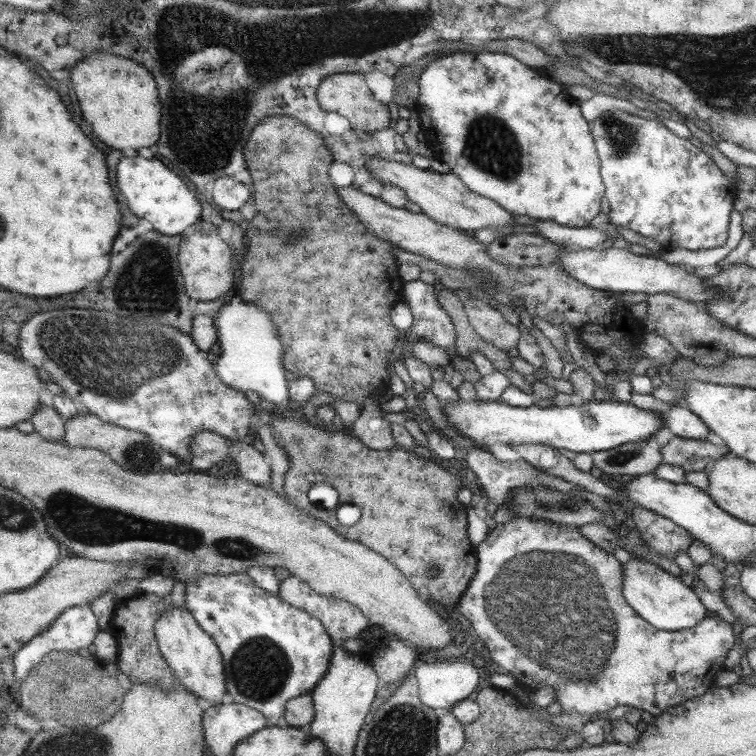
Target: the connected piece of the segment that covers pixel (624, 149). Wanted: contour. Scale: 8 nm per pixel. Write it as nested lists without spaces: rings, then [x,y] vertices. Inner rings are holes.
[[[614,110],[613,113],[606,113],[598,117],[594,123],[594,138],[600,138],[598,146],[598,154],[602,154],[601,177],[606,185],[606,198],[610,204],[609,222],[616,226],[624,226],[660,243],[663,248],[671,250],[674,248],[685,248],[685,250],[710,250],[716,247],[722,247],[726,243],[730,231],[730,212],[734,210],[734,192],[736,187],[732,188],[732,184],[728,182],[728,174],[725,174],[712,161],[712,157],[708,156],[701,148],[694,146],[690,139],[680,138],[671,130],[668,130],[659,120],[649,120],[640,118],[640,116],[632,116],[628,111]],[[612,132],[624,136],[624,138],[612,138]]]

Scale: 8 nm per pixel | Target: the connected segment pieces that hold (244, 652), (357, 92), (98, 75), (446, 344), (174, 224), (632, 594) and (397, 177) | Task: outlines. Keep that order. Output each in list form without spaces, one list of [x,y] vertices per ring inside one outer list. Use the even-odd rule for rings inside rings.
[[[248,573],[198,575],[190,577],[185,584],[186,608],[221,649],[226,692],[234,703],[245,704],[265,715],[266,727],[282,726],[286,704],[293,698],[312,693],[329,669],[335,648],[321,619],[290,605],[280,595],[262,589]]]
[[[365,73],[330,74],[318,86],[317,102],[320,102],[322,110],[337,112],[348,119],[351,128],[356,132],[371,134],[376,130],[384,130],[392,124],[390,111],[385,103],[378,102],[373,91],[366,82]]]
[[[104,52],[94,53],[76,63],[72,84],[80,98],[84,118],[94,126],[98,140],[116,150],[150,148],[158,142],[162,104],[156,82],[146,68],[128,58]]]
[[[420,280],[406,284],[403,297],[414,316],[409,331],[442,348],[453,358],[460,355],[456,347],[456,333],[450,316],[440,307],[433,285]]]
[[[122,158],[118,164],[118,190],[124,194],[130,210],[148,222],[154,224],[154,230],[162,234],[182,234],[192,228],[200,220],[202,208],[200,202],[192,196],[184,180],[174,174],[170,168],[166,168],[158,160],[146,160],[146,158]]]
[[[632,556],[624,568],[622,594],[625,595],[629,605],[658,630],[689,629],[702,622],[708,614],[708,609],[702,606],[700,598],[682,580],[678,580],[671,573],[664,572],[662,568],[656,568],[656,564],[652,562],[642,561]]]
[[[370,157],[366,168],[383,184],[390,183],[402,188],[410,202],[416,203],[425,215],[429,215],[434,222],[442,223],[444,226],[451,226],[460,231],[475,231],[516,224],[513,214],[510,214],[505,207],[474,191],[468,192],[468,187],[462,182],[461,177],[452,172],[443,174],[432,169],[422,170],[413,164],[406,165],[382,157]]]

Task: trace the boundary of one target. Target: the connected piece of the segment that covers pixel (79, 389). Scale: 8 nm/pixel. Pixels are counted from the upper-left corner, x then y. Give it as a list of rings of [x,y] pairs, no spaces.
[[[66,308],[66,310],[50,310],[50,312],[42,312],[42,314],[36,314],[34,318],[30,318],[28,323],[24,323],[20,326],[20,354],[30,362],[30,365],[42,368],[48,372],[48,376],[52,379],[52,383],[57,384],[62,391],[72,398],[72,400],[80,407],[85,406],[89,409],[90,414],[96,415],[104,422],[126,427],[128,430],[135,430],[146,436],[150,436],[158,446],[162,447],[163,451],[168,451],[170,454],[178,456],[182,461],[190,461],[192,453],[190,453],[190,444],[194,440],[194,436],[198,432],[204,432],[204,430],[210,430],[224,436],[226,440],[234,442],[236,436],[242,438],[247,436],[248,428],[252,424],[252,416],[254,416],[254,408],[250,404],[250,400],[244,396],[243,392],[238,392],[233,387],[227,386],[226,383],[221,382],[221,378],[218,377],[217,371],[214,370],[214,363],[211,363],[206,359],[207,352],[203,351],[196,342],[192,335],[187,335],[181,330],[172,326],[165,326],[160,323],[142,322],[142,320],[128,320],[128,318],[120,318],[112,312],[104,312],[104,310],[86,310],[86,308]]]

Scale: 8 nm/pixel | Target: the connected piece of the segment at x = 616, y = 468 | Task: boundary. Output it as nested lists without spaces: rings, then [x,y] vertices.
[[[654,434],[644,441],[622,444],[610,450],[590,453],[593,466],[607,476],[636,477],[658,470],[662,448]]]

